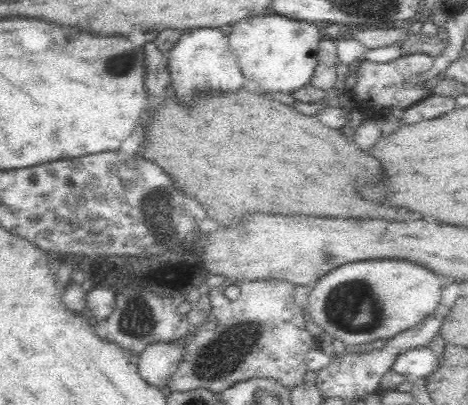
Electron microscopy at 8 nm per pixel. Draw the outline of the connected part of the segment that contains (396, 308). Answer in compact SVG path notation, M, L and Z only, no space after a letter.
M378 259L378 261L354 261L338 265L318 281L314 281L306 303L306 317L314 323L316 333L328 333L332 339L340 339L346 347L358 347L376 343L378 339L390 341L406 329L414 329L418 323L426 321L440 305L442 299L442 279L418 263L400 259Z

